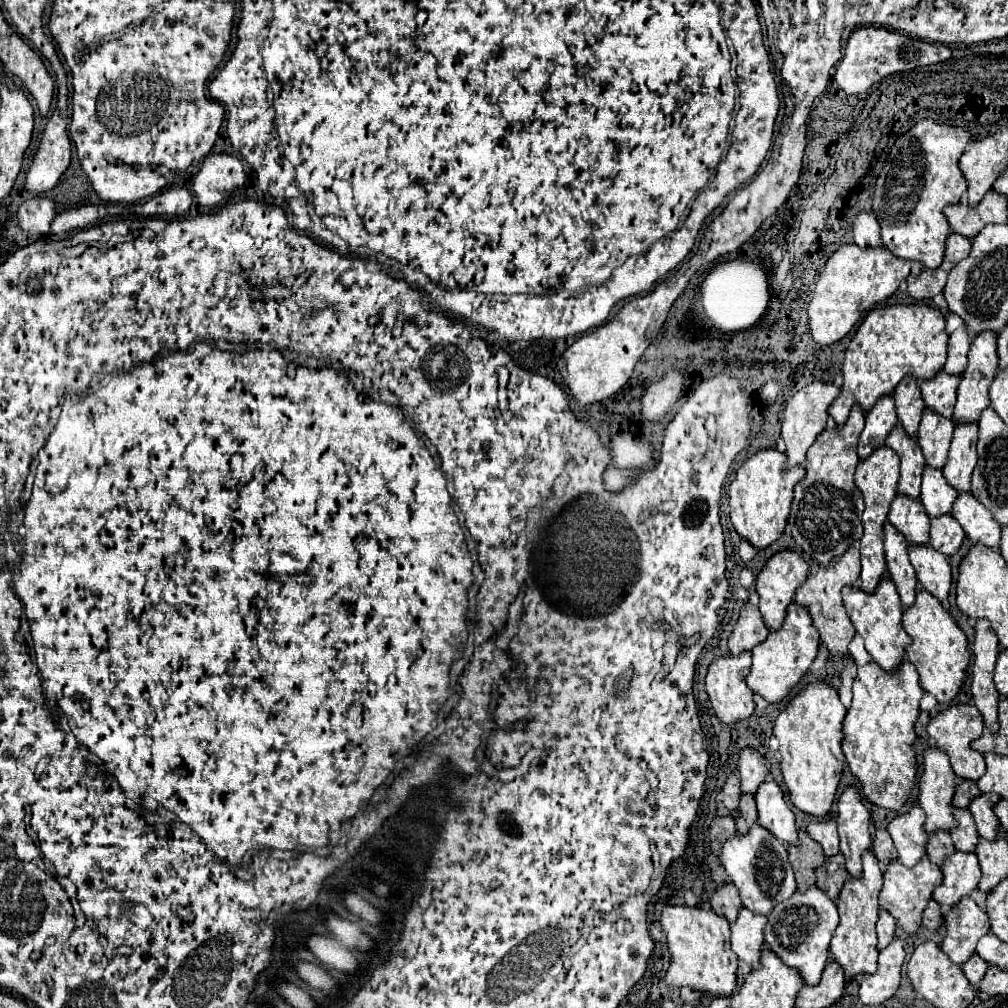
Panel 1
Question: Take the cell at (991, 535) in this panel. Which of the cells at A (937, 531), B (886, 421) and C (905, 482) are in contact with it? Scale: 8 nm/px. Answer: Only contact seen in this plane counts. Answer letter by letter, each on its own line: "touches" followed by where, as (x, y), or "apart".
A: touches (959, 523)
B: apart
C: apart

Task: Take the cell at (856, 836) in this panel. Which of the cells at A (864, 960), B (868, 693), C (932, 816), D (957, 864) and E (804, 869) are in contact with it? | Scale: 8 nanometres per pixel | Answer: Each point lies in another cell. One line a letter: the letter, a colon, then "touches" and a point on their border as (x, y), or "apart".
A: touches (861, 863)
B: touches (860, 790)
C: apart
D: apart
E: apart

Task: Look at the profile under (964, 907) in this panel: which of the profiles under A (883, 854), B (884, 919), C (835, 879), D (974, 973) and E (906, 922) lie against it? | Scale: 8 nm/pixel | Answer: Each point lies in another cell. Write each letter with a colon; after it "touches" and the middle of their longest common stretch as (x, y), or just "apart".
A: apart
B: apart
C: apart
D: touches (967, 959)
E: apart

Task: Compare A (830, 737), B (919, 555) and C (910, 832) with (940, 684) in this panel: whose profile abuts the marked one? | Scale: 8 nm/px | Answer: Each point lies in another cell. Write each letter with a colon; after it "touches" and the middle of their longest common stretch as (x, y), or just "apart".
A: apart
B: touches (931, 593)
C: apart

